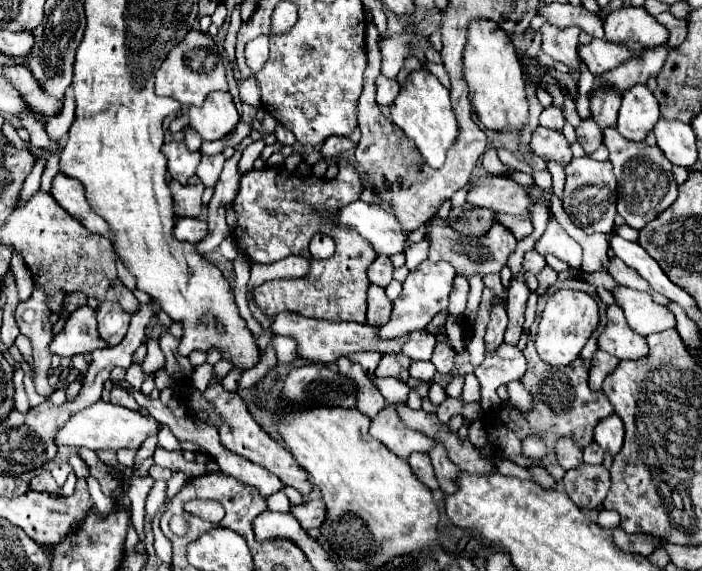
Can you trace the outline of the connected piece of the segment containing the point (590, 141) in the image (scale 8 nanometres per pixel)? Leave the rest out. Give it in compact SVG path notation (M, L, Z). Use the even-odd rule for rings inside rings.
M583 120L581 126L577 128L577 136L585 154L593 154L603 144L603 134L595 120Z

